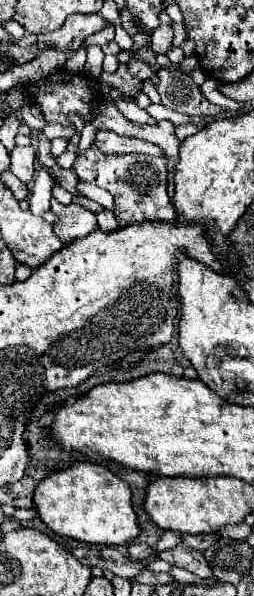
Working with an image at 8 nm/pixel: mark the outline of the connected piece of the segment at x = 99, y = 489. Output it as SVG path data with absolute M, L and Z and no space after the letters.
M78 463L46 475L34 491L34 507L40 519L56 533L90 545L124 545L136 539L140 525L132 509L130 487L96 463Z

